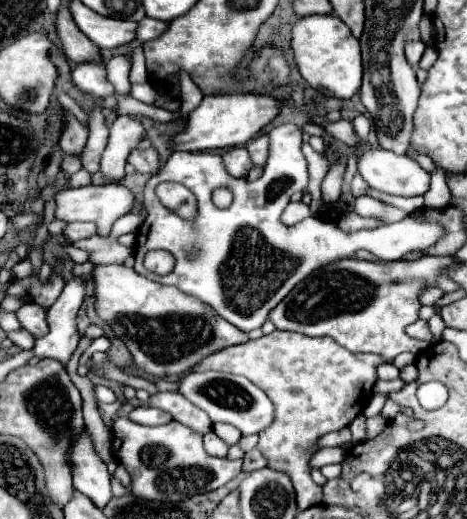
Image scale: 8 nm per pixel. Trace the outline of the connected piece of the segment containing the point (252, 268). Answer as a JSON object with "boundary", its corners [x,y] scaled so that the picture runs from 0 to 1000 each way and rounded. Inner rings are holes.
{"boundary":[[[608,237],[587,245],[578,256],[578,303],[574,314],[565,322],[565,333],[557,345],[548,349],[527,349],[527,345],[505,345],[497,337],[488,337],[475,303],[467,295],[368,295],[364,306],[355,310],[355,318],[343,326],[343,333],[325,337],[308,360],[308,399],[317,403],[317,418],[313,418],[313,434],[304,430],[300,441],[291,445],[291,507],[287,518],[304,530],[304,522],[317,522],[308,514],[308,495],[313,484],[321,480],[351,480],[360,487],[373,491],[377,511],[360,530],[334,530],[330,534],[313,534],[313,538],[330,538],[334,545],[347,549],[373,549],[381,557],[390,557],[403,568],[415,568],[424,576],[433,576],[437,584],[445,584],[467,607],[475,607],[484,618],[493,618],[501,630],[510,630],[514,638],[540,638],[561,630],[561,622],[574,615],[574,603],[625,561],[625,553],[634,545],[642,545],[655,530],[664,530],[664,522],[715,507],[724,499],[737,495],[754,495],[767,480],[784,480],[792,487],[801,487],[809,499],[822,503],[844,503],[857,499],[861,491],[887,484],[887,480],[908,480],[929,472],[929,464],[938,464],[951,449],[951,441],[942,441],[934,430],[908,430],[908,426],[891,426],[882,418],[869,418],[857,430],[844,434],[818,434],[805,441],[775,441],[762,449],[737,449],[719,437],[713,426],[698,426],[685,418],[660,418],[630,434],[630,437],[612,437],[600,426],[604,407],[612,403],[621,376],[634,368],[655,368],[660,360],[660,314],[642,291],[647,279],[647,256],[638,249],[638,241],[630,237]],[[347,349],[377,349],[390,353],[394,360],[403,360],[420,383],[424,383],[424,414],[415,426],[398,430],[394,422],[385,422],[377,410],[360,407],[334,380],[330,364],[338,353]],[[458,360],[484,360],[501,372],[501,387],[488,403],[467,403],[454,391],[454,368]],[[403,484],[420,484],[415,495],[403,495]]]}

